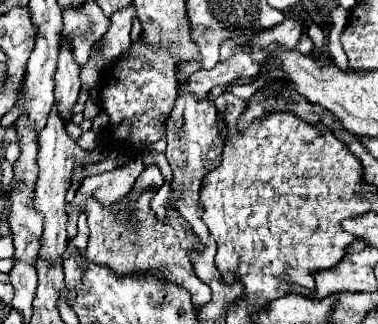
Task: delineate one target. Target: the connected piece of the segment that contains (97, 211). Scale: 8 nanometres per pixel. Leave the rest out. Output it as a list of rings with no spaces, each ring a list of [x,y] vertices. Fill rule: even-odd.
[[[149,188],[139,194],[137,200],[121,198],[111,206],[103,206],[99,200],[89,198],[85,204],[87,224],[91,230],[87,260],[95,260],[95,264],[107,264],[117,272],[159,272],[167,280],[181,284],[191,292],[191,302],[195,308],[201,308],[211,300],[211,288],[201,282],[195,274],[195,268],[189,258],[191,248],[199,248],[199,242],[191,232],[187,232],[185,220],[175,210],[167,208],[167,222],[159,222],[155,212],[151,210],[151,198],[155,196],[155,188]],[[127,218],[137,220],[135,226],[127,224]]]

